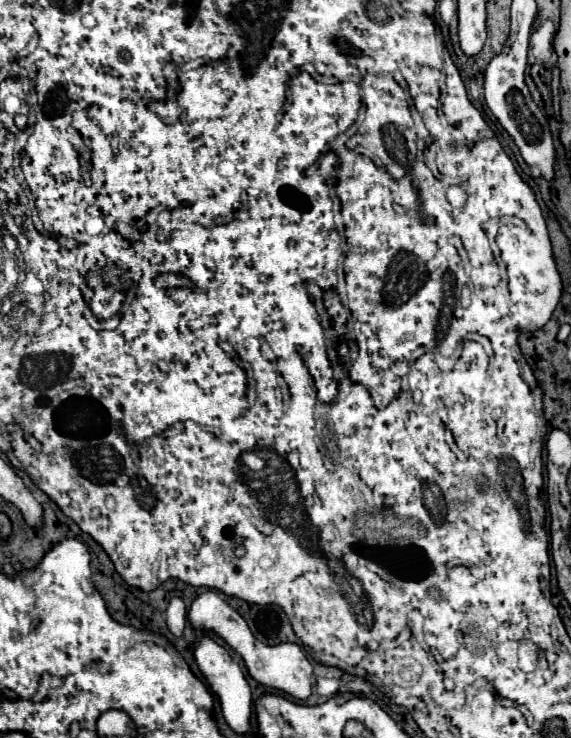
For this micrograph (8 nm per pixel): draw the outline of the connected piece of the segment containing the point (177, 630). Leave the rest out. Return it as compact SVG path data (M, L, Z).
M172 599L166 609L166 623L174 637L180 637L186 627L186 605L182 599Z

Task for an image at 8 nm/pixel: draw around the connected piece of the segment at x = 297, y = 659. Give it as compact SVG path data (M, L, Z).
M206 591L200 597L196 597L196 601L188 611L188 621L194 629L214 631L216 635L220 635L244 659L250 677L256 679L258 683L284 691L294 699L306 699L312 693L312 665L306 659L302 647L296 643L280 643L280 645L260 643L252 635L246 621L240 617L240 613L234 611L222 597L218 597L218 593Z

